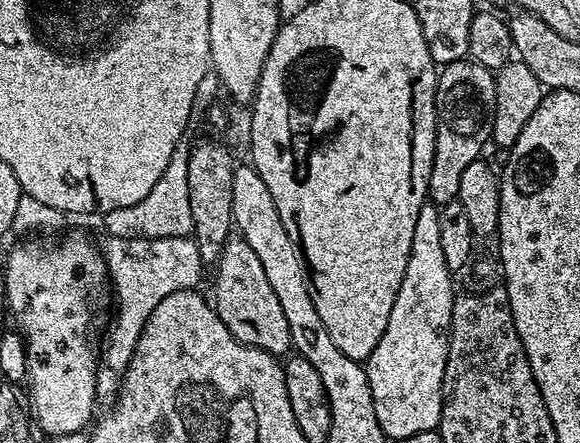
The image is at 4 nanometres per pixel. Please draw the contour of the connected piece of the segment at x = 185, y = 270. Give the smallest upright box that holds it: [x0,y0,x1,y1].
[97,236,205,400]

